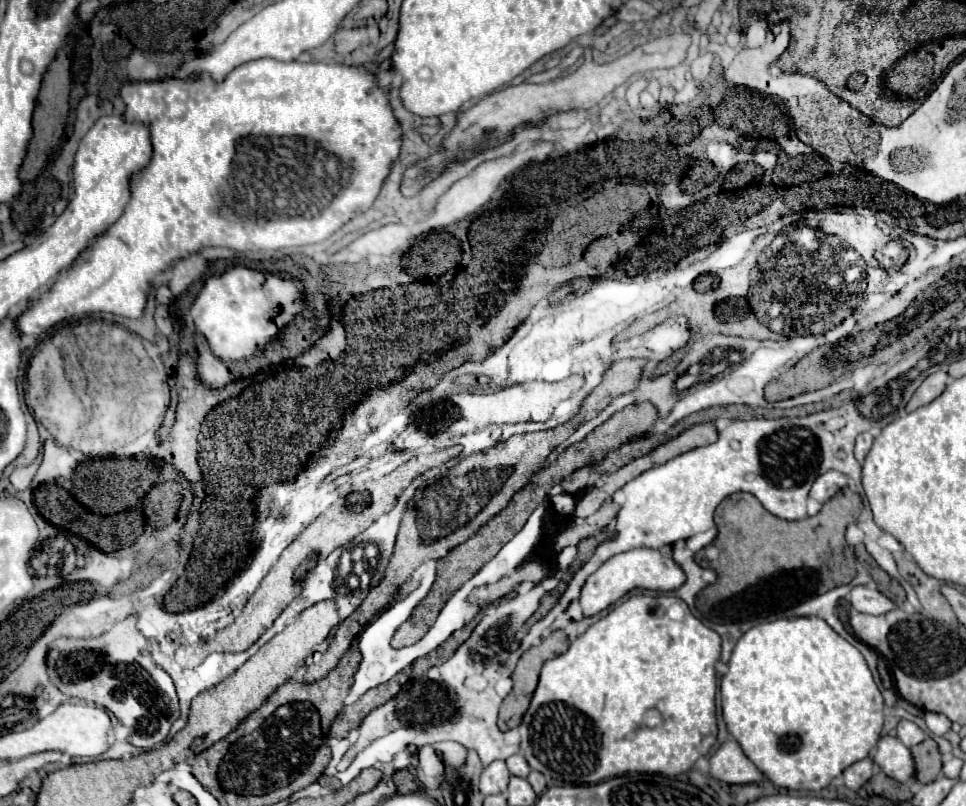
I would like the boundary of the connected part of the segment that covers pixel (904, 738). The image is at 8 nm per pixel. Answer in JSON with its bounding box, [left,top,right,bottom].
[896,721,926,747]

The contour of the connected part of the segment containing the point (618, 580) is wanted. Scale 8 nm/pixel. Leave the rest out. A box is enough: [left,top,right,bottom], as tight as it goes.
[580,547,686,617]

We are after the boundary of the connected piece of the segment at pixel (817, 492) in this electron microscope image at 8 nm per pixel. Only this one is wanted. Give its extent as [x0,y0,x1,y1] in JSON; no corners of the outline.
[810,471,848,503]

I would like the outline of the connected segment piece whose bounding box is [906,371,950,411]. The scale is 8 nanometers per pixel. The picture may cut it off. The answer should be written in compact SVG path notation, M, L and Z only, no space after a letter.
M936 371L932 375L928 375L924 379L924 383L916 389L916 393L912 395L912 399L908 401L906 411L914 411L914 409L918 409L922 405L928 405L930 401L934 401L946 389L948 381L950 381L950 375L946 371Z

